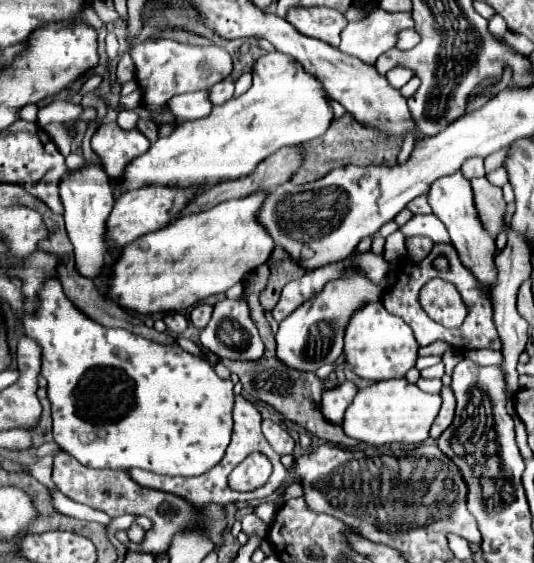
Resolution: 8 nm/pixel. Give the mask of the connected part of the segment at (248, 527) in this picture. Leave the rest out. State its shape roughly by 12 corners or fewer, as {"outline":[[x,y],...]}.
{"outline":[[255,515],[243,517],[243,533],[267,537],[269,523]]}

